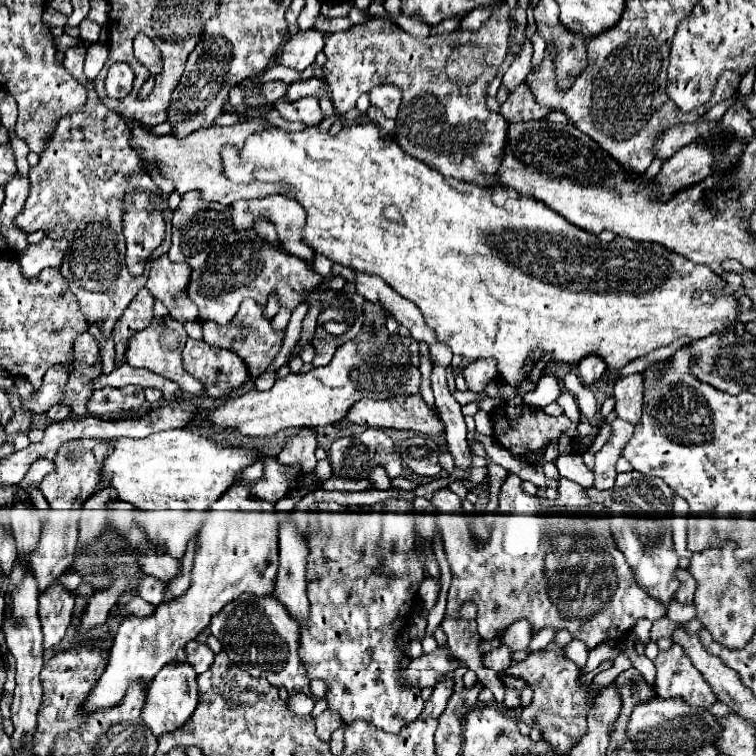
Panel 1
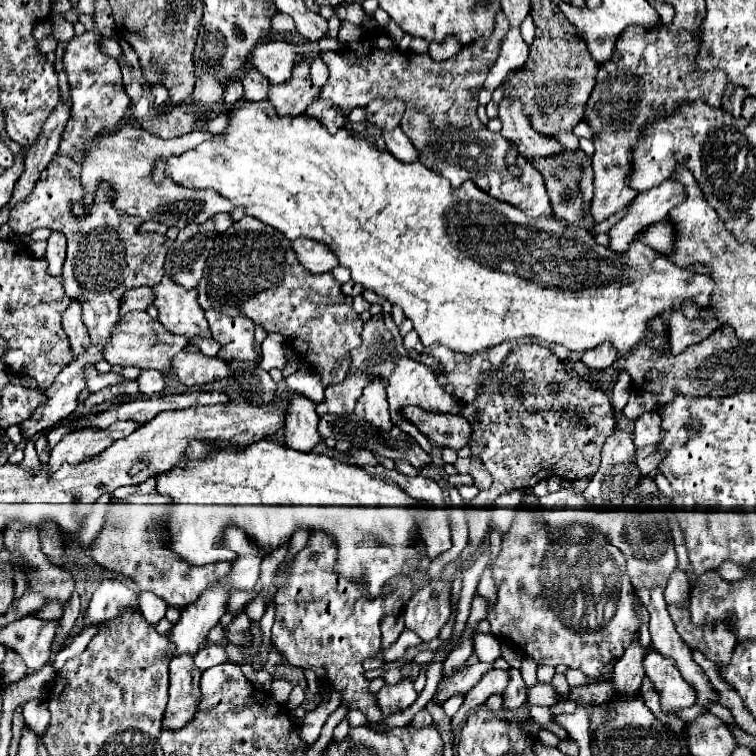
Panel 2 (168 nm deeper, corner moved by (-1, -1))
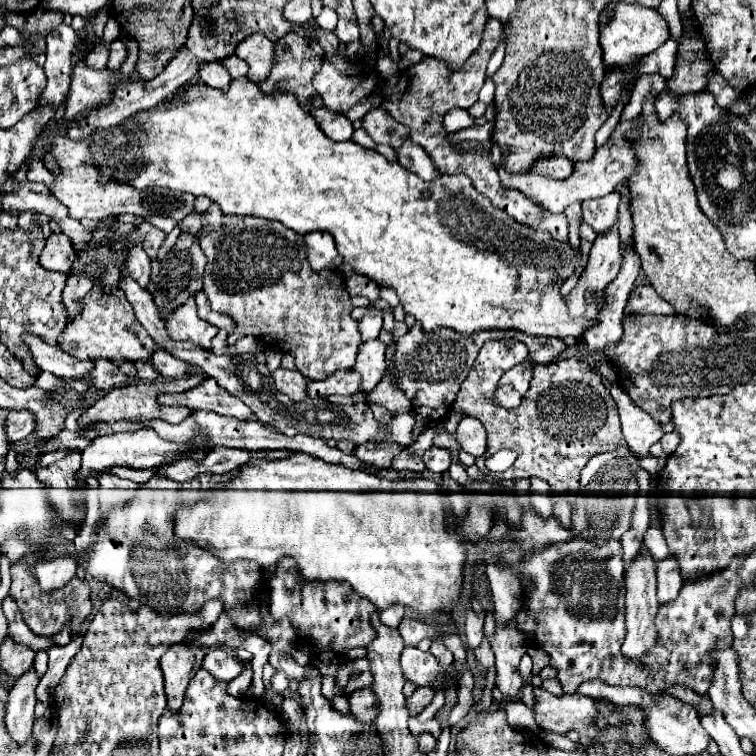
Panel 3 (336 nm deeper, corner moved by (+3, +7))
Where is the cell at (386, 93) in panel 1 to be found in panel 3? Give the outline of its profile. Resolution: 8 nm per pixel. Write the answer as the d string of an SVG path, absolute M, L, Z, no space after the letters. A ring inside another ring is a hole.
M372 108L362 118L362 128L374 138L376 144L388 144L392 148L398 148L408 138L408 128L396 122L384 108Z

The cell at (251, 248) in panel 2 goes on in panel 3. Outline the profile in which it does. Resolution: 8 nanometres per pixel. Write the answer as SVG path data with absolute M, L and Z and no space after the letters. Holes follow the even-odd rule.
M216 204L206 210L204 228L200 228L198 244L208 258L204 268L204 292L212 310L224 312L236 320L238 338L262 338L272 348L288 352L296 360L296 370L308 380L324 380L336 370L350 370L362 340L358 322L352 320L352 302L344 286L344 278L334 272L312 272L306 262L306 248L302 234L284 228L280 222L254 216L228 216Z

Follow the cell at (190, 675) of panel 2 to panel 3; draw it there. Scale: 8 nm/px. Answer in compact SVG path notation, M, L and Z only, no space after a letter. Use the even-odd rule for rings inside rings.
M172 644L160 660L160 666L164 672L164 682L166 682L168 708L172 712L178 712L182 708L184 692L192 680L196 650L198 648L190 646L190 644Z

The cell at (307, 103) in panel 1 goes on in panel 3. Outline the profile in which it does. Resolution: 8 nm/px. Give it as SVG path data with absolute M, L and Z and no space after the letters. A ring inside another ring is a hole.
M320 106L320 108L314 108L312 110L312 116L316 118L318 126L322 128L322 132L336 140L336 142L342 142L342 140L350 140L354 128L352 128L352 122L344 116L344 114L338 114L338 112L328 112L328 108Z

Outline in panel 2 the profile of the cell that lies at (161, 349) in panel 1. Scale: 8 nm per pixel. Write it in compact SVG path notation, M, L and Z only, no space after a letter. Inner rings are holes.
M130 312L112 328L112 340L104 346L104 360L110 366L136 366L136 368L152 368L162 372L164 376L172 374L170 362L174 352L184 350L188 340L182 336L170 334L158 320L152 320L146 312Z

